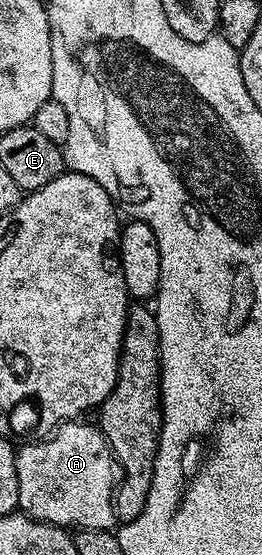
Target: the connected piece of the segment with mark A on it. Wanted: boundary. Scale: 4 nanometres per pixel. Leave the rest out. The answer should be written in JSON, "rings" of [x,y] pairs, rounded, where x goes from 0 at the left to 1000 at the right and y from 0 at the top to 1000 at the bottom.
{"rings":[[[332,759],[229,762],[176,789],[149,787],[137,798],[103,798],[88,807],[76,804],[61,811],[69,919],[118,935],[137,935],[145,942],[187,942],[202,950],[305,957],[424,957],[447,942],[439,822],[424,818],[424,804],[408,800],[408,791],[374,768],[359,760],[317,760]]]}

